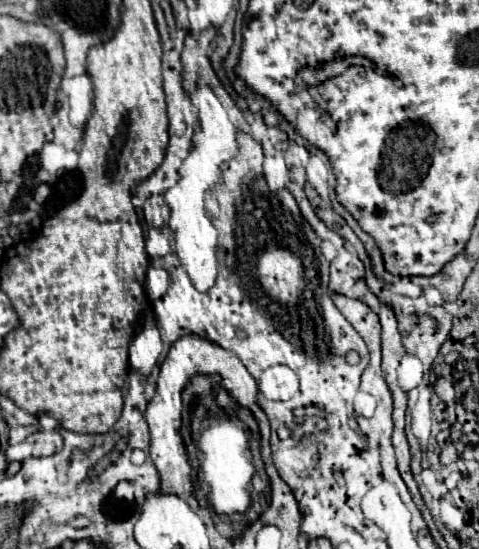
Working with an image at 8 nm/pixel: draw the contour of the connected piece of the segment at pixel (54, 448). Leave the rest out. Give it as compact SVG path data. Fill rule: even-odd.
M40 430L32 436L26 438L26 442L32 446L32 456L52 456L60 450L62 446L62 436L60 432L46 432L46 430Z

